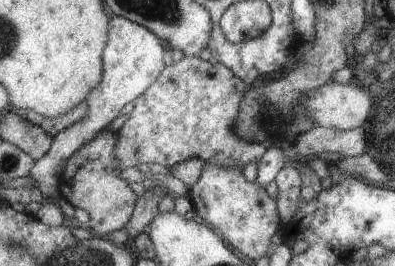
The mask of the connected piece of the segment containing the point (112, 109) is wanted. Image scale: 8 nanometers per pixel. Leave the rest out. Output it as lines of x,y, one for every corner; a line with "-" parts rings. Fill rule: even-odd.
114,16
110,18
109,45
105,47
104,75
101,83
85,99
89,111
81,122
74,123
68,129
61,131
53,137
50,149
33,163
30,177
36,181
37,188
52,199
59,199
59,175
60,165
74,155
82,145
90,143
96,136
108,129
109,124
120,115
120,111
142,95
157,79
164,64
164,47
160,38
149,29
130,21
129,19

